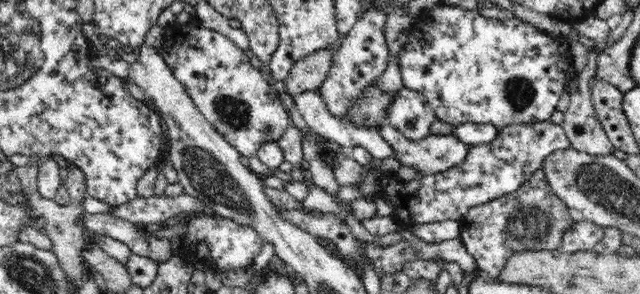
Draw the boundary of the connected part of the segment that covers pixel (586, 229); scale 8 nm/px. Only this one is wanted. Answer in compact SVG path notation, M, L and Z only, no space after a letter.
M589 220L575 221L570 230L564 233L558 251L563 253L593 251L594 246L602 242L604 237L604 227Z

